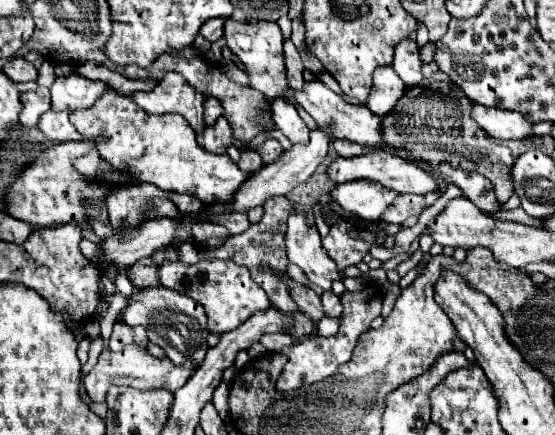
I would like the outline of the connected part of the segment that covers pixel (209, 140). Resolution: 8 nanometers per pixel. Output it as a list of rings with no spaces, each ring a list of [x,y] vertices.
[[[220,117],[220,119],[216,121],[216,125],[208,129],[208,135],[198,135],[196,139],[198,139],[198,143],[200,143],[206,151],[224,155],[224,153],[226,153],[226,147],[232,143],[230,125],[226,123],[226,119]]]

